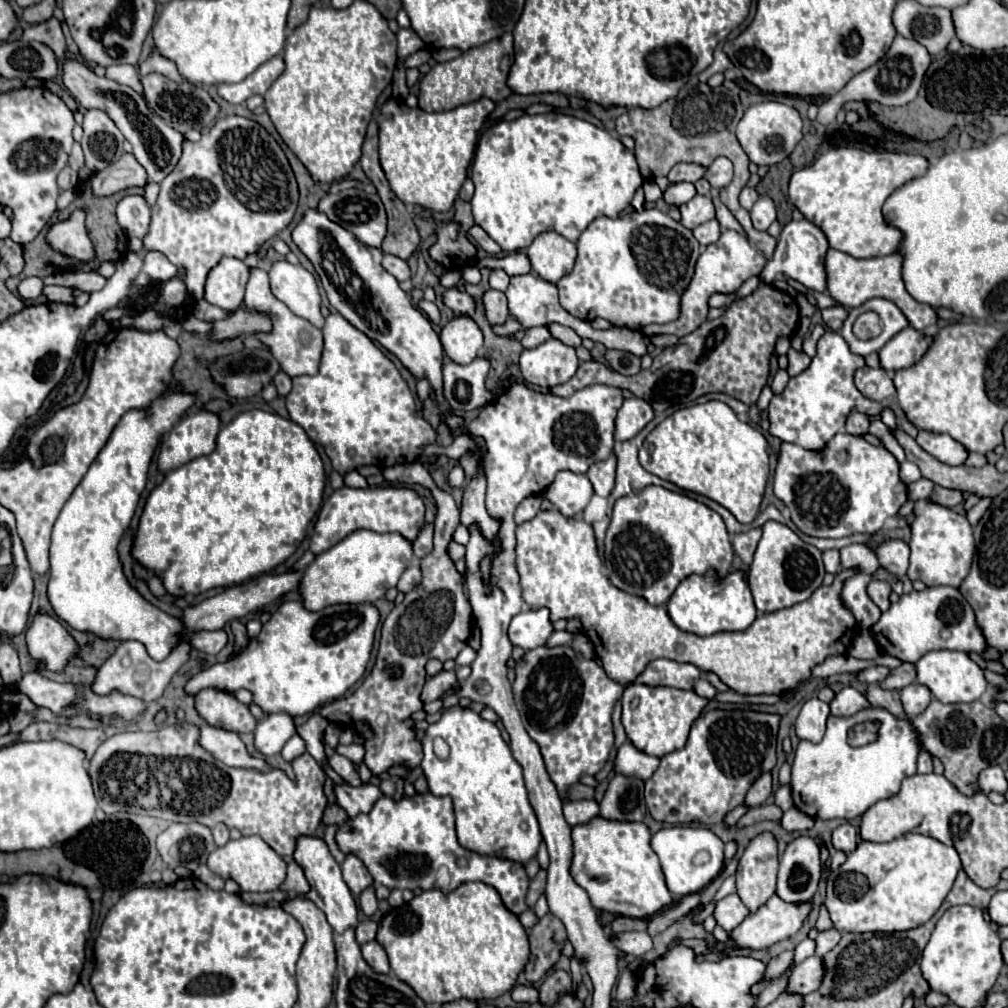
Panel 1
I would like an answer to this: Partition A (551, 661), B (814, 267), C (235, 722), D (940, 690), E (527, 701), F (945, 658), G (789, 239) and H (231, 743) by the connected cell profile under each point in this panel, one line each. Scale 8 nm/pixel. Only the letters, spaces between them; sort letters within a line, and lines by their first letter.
A E
B G
C
D F
H

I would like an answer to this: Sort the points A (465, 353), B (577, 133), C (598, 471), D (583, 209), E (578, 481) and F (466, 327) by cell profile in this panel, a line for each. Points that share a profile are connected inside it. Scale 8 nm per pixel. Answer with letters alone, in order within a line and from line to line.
A F
B D
C
E

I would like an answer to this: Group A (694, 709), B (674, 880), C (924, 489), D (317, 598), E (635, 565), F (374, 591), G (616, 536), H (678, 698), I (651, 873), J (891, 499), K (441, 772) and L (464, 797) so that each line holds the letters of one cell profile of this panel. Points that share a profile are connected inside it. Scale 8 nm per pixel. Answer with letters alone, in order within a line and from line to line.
A H
B
C
D F
E G
I
J
K L

